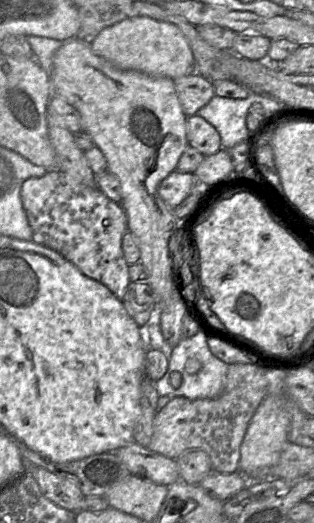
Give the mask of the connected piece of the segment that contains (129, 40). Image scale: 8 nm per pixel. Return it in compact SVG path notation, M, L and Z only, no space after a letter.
M147 16L127 18L104 28L90 46L96 55L121 69L173 80L194 73L194 57L181 29L172 23Z

